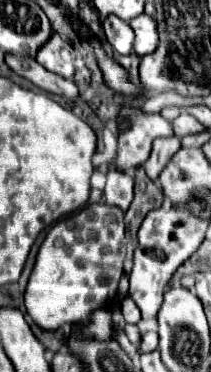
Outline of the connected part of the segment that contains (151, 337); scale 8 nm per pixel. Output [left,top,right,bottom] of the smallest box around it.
[139,331,157,353]

